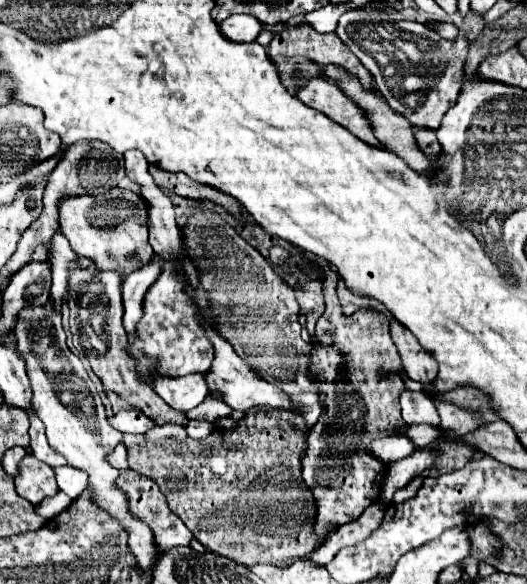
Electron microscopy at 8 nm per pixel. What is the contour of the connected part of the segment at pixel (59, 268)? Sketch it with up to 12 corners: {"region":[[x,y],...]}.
{"region":[[66,238],[50,242],[54,308],[66,294],[68,270],[86,266]]}

